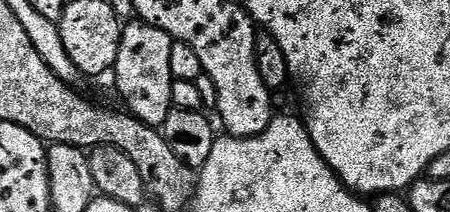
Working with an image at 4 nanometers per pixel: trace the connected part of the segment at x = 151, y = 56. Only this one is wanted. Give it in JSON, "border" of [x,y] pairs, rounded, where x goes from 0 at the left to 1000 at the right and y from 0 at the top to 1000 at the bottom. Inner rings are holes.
{"border":[[[293,94],[269,137],[262,283],[253,316],[258,425],[278,481],[282,533],[329,594],[362,599],[382,495],[384,358],[378,340],[378,226],[387,184],[360,132],[342,132],[309,94]]]}

